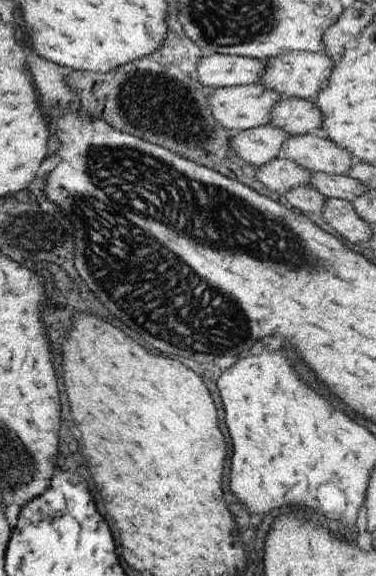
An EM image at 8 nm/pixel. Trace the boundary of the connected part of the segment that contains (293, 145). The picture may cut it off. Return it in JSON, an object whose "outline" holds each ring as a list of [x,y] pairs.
{"outline":[[[302,134],[289,136],[282,142],[279,157],[294,160],[314,172],[347,175],[348,170],[360,160],[346,153],[346,149],[321,135]]]}

